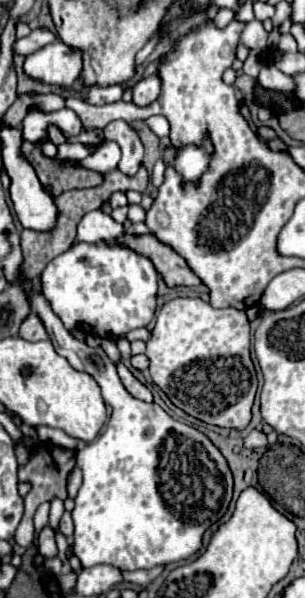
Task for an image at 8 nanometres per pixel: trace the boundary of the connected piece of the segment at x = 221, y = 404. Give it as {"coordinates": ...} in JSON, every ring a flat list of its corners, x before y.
{"coordinates":[[174,298,162,306,148,340,150,378,160,386,174,406,186,414,220,428,246,428,256,394,256,370,250,360,250,322,246,312,236,308,216,310,200,298]]}

